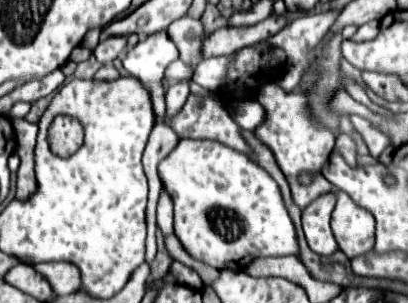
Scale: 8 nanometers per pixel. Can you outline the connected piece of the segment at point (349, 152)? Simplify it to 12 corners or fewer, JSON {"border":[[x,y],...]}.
{"border":[[348,135],[336,137],[336,151],[348,163],[356,161],[356,145]]}

